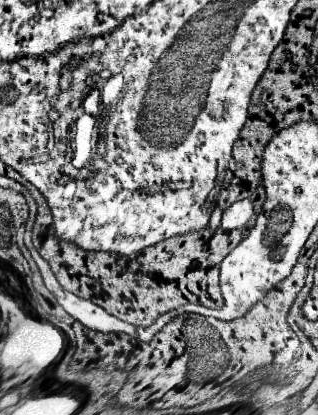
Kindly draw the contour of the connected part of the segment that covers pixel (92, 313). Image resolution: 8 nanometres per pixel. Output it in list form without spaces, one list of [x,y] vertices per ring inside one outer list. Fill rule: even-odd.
[[[26,224],[26,236],[24,236],[24,242],[42,274],[42,280],[44,280],[44,286],[54,294],[54,298],[58,300],[58,304],[72,316],[76,318],[78,322],[82,322],[86,328],[92,328],[92,330],[98,330],[98,332],[104,332],[104,334],[128,334],[128,336],[134,336],[134,326],[132,324],[126,324],[122,320],[118,320],[116,316],[108,314],[104,308],[96,306],[94,302],[90,300],[84,300],[68,290],[64,290],[58,280],[54,278],[48,262],[38,254],[38,250],[32,246],[30,242],[30,230],[32,226]]]

